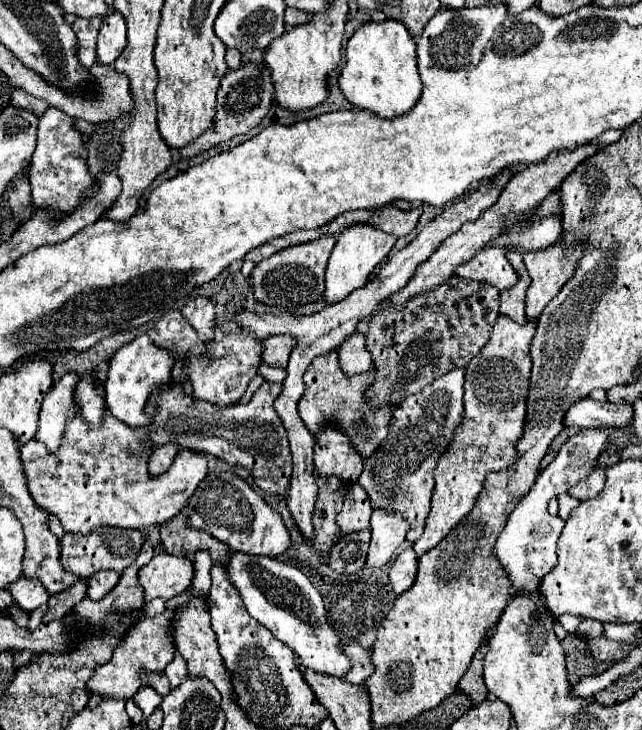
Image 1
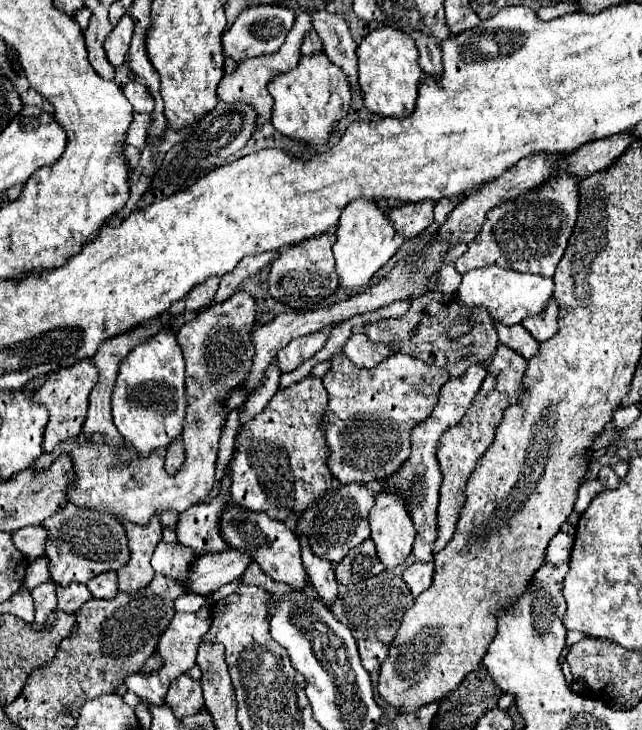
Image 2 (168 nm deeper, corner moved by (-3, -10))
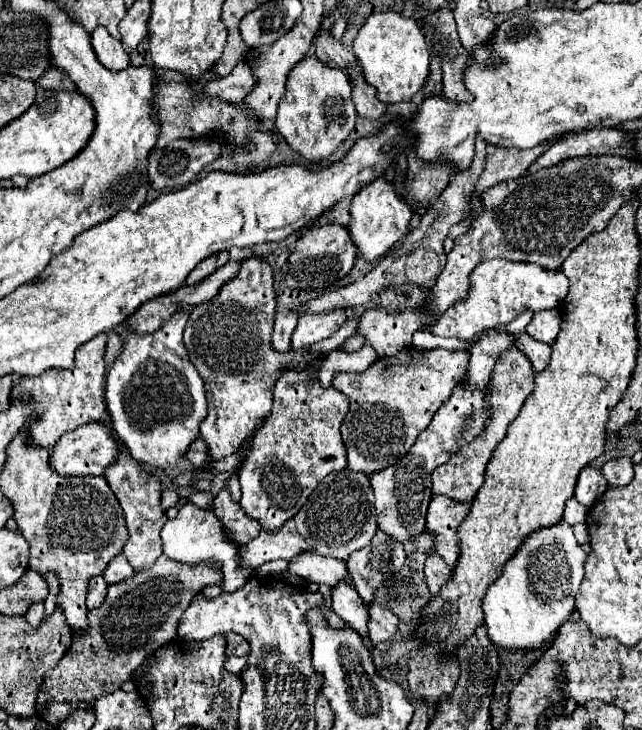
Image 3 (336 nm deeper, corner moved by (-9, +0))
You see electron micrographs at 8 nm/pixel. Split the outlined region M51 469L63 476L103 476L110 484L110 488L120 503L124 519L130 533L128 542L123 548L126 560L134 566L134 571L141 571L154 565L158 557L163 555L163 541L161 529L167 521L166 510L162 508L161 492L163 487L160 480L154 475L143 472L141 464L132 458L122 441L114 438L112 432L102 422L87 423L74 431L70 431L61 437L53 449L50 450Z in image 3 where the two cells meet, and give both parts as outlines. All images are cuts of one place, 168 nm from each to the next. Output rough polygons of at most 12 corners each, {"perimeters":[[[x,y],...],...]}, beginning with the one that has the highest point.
{"perimeters":[[[102,422],[61,437],[50,450],[63,476],[104,476],[118,439]],[[118,439],[105,479],[130,533],[126,560],[141,571],[163,555],[163,487]]]}

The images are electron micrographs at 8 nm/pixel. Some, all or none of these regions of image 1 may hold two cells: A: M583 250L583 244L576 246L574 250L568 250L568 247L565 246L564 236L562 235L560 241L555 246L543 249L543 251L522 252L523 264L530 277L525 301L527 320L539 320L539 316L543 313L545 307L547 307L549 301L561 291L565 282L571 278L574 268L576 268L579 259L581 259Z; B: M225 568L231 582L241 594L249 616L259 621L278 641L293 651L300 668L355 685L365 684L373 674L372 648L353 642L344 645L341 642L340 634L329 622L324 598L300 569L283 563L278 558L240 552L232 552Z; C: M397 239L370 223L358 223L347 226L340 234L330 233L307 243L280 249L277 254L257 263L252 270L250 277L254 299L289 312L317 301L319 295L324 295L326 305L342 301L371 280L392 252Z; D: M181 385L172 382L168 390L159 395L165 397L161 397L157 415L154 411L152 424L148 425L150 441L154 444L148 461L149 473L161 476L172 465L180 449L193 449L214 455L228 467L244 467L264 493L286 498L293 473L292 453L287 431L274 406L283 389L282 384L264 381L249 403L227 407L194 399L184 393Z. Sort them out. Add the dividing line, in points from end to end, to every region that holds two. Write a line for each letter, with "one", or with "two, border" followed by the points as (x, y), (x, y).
A: one
B: two, border (344, 645), (343, 651), (352, 663), (344, 679)
C: two, border (336, 234), (335, 242), (325, 268), (324, 294)
D: two, border (154, 445), (171, 441), (180, 448)

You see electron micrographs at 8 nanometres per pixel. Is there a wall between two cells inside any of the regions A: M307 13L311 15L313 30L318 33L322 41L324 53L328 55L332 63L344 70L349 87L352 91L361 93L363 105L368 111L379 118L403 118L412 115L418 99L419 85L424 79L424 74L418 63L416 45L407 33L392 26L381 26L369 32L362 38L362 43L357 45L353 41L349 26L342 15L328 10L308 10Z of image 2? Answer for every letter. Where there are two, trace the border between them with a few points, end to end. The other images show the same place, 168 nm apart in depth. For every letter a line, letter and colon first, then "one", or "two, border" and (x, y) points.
A: two, border (357, 45), (355, 54), (357, 59), (357, 82), (360, 91)

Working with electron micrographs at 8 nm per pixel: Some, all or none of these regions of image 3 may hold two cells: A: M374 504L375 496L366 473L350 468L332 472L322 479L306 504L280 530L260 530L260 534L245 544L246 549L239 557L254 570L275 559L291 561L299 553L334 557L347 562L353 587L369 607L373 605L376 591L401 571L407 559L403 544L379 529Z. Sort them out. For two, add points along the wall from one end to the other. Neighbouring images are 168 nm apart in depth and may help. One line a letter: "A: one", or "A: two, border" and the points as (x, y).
A: two, border (378, 528), (369, 542), (359, 548), (347, 561)

